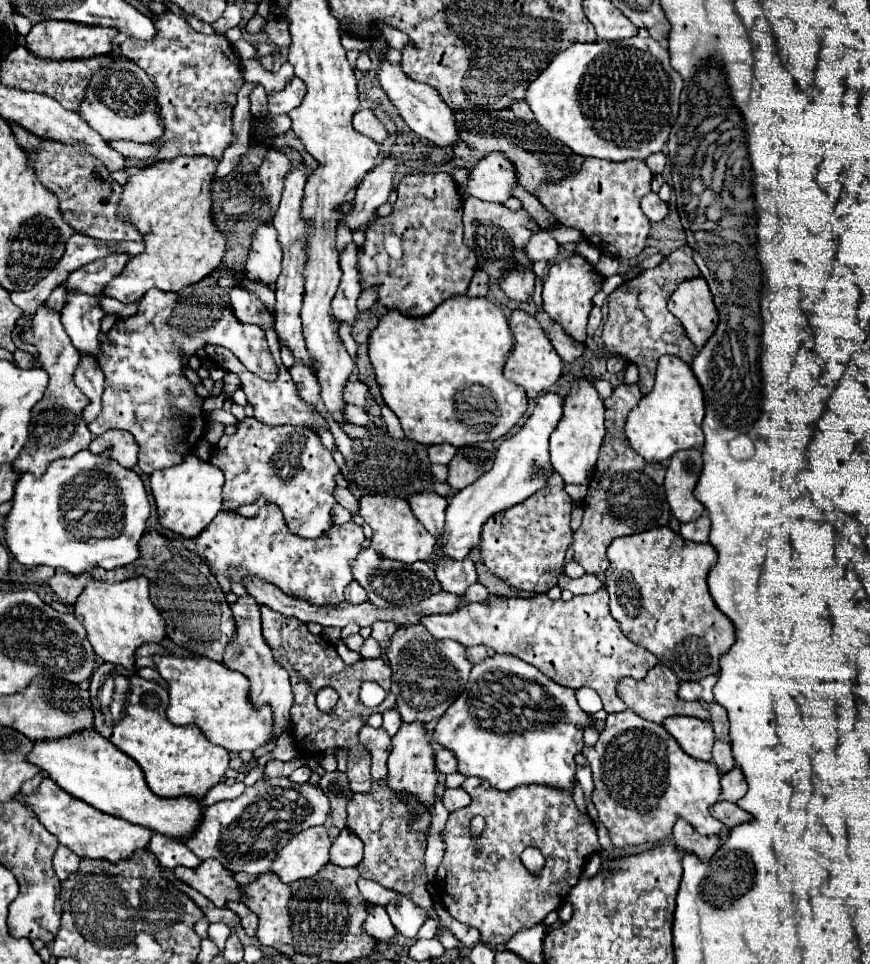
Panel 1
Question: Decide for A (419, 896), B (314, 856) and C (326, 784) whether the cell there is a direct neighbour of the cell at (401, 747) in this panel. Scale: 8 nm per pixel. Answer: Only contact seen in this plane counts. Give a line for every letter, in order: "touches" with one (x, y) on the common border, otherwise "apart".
A: touches (406, 795)
B: apart
C: apart

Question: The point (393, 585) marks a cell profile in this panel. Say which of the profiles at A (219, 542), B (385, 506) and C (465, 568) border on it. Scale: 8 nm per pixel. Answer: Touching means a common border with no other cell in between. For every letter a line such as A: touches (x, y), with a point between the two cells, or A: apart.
A: touches (352, 561)
B: touches (395, 558)
C: touches (436, 577)

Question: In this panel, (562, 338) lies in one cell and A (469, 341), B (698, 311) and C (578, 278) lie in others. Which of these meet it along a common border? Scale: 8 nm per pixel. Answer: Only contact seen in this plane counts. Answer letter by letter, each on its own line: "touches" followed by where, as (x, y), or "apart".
A: apart
B: apart
C: touches (568, 333)

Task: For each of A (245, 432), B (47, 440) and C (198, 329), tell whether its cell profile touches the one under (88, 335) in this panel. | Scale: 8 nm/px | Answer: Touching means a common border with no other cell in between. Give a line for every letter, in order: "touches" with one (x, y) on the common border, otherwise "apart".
A: apart
B: touches (67, 333)
C: touches (100, 350)

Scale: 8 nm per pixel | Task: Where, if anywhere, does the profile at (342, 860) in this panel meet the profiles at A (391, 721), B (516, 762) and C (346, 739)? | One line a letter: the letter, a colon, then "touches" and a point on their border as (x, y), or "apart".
A: apart
B: apart
C: apart

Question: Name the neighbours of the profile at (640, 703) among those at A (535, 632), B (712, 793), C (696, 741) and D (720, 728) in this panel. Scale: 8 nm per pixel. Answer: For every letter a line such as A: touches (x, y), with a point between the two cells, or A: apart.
A: touches (635, 679)
B: touches (642, 717)
C: touches (686, 715)
D: touches (706, 710)

